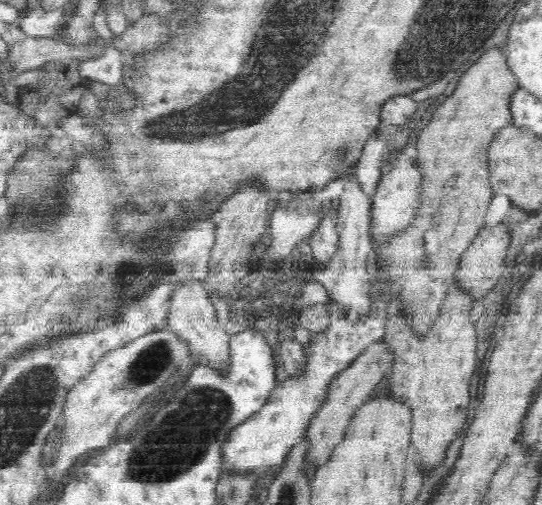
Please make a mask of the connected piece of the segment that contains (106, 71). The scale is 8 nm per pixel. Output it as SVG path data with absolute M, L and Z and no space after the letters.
M108 49L96 61L80 61L75 70L80 77L94 79L107 85L118 85L122 79L123 55L116 49Z

